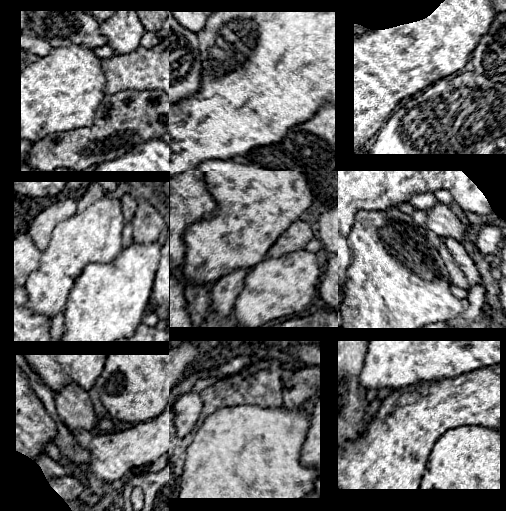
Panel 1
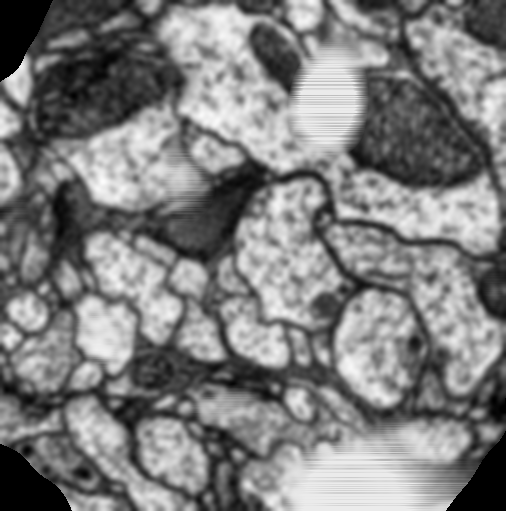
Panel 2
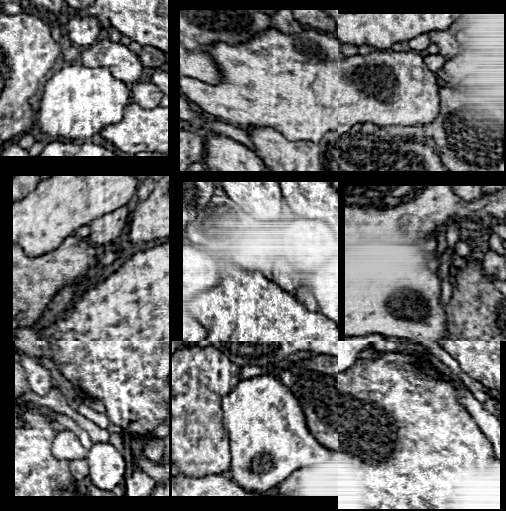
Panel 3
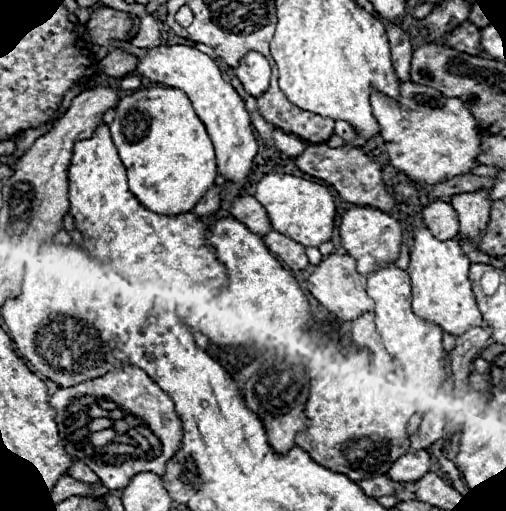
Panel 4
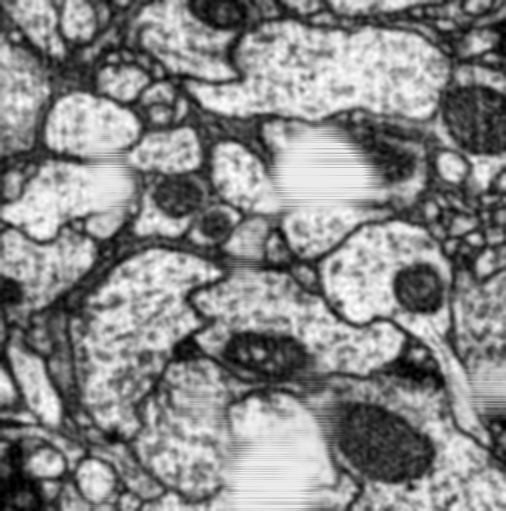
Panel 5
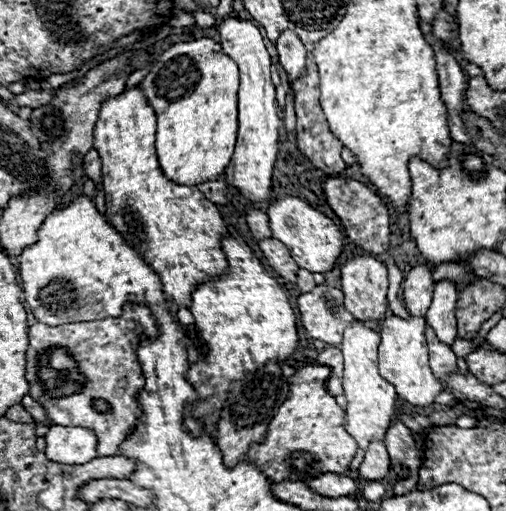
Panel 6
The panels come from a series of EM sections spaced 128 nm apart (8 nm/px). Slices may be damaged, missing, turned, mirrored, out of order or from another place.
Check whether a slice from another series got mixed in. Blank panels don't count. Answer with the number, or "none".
none

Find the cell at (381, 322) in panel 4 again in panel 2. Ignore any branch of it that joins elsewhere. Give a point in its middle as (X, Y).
(122, 271)

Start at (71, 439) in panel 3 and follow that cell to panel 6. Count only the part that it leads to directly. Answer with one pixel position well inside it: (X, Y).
(110, 510)

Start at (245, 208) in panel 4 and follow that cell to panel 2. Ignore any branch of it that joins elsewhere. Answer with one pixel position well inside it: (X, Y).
(299, 340)

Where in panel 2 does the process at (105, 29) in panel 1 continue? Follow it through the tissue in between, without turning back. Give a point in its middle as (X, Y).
(97, 433)

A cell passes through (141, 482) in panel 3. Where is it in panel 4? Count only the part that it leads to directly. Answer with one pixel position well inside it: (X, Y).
(65, 487)

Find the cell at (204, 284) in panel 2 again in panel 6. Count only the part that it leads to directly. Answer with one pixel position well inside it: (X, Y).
(324, 314)

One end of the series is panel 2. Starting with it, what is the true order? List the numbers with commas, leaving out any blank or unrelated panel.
2, 1, 4, 6, 5, 3

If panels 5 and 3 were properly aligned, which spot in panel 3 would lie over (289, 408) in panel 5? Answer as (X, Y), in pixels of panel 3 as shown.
(283, 392)

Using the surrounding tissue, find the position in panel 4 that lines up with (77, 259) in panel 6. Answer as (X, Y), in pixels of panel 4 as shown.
(69, 311)

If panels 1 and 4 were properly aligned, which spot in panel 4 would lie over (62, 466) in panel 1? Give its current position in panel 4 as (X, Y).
(94, 35)

